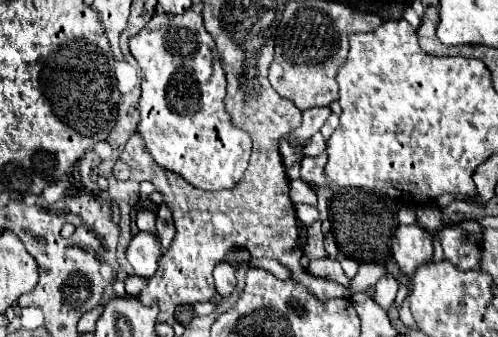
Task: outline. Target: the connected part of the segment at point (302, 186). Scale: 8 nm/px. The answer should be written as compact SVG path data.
M296 179L296 181L290 181L290 199L294 203L308 203L308 205L316 205L316 197L314 197L314 191L308 183Z

